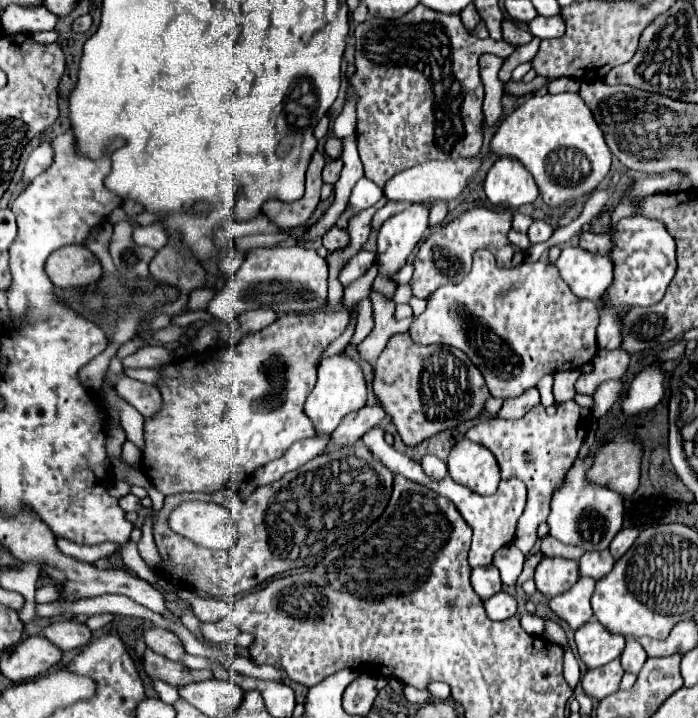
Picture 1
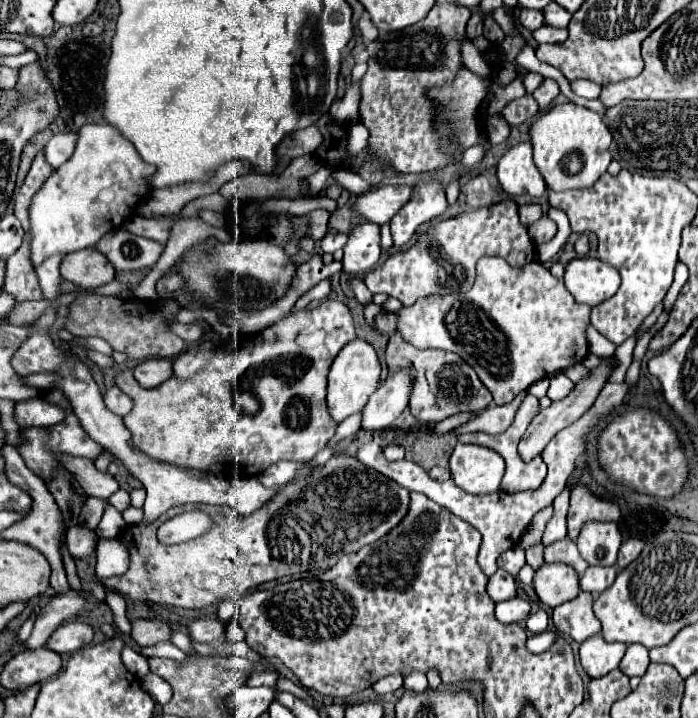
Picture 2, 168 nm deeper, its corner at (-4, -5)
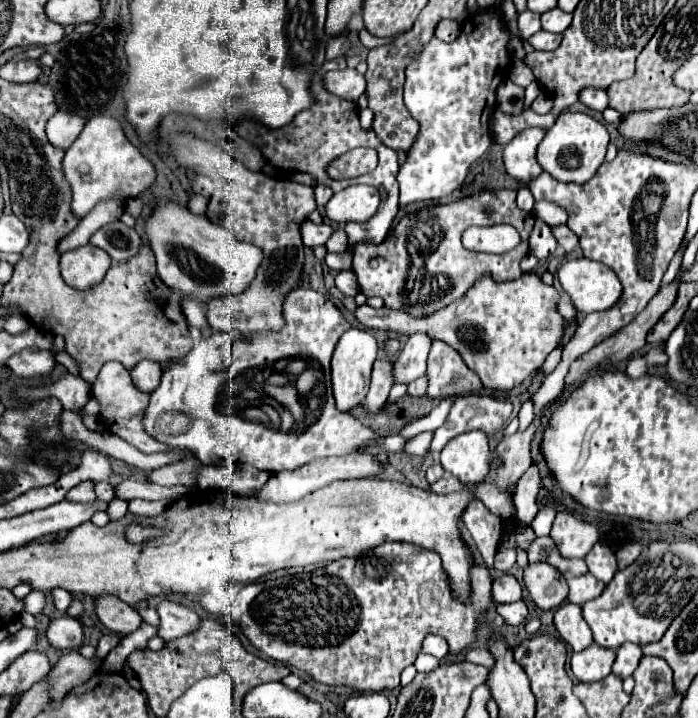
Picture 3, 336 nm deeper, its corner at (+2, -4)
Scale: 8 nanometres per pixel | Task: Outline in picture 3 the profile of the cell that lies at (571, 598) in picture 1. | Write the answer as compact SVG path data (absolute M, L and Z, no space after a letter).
M566 602L554 614L554 624L564 642L572 646L574 652L580 652L592 644L592 630L582 616L580 604Z

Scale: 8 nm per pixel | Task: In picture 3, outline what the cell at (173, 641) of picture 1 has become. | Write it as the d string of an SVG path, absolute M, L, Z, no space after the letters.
M114 596L96 598L96 614L98 614L100 622L108 630L112 630L112 632L116 632L120 636L132 634L144 622L136 608L128 606L126 602L122 602L122 600L114 598Z

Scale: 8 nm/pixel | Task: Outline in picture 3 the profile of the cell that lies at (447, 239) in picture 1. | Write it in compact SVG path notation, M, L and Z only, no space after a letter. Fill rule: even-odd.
M514 190L482 192L450 204L424 208L416 214L406 214L382 244L358 244L354 248L352 270L358 278L362 294L382 296L386 308L406 310L414 316L422 316L436 312L464 296L464 292L482 274L490 274L494 280L520 278L520 260L528 254L528 234L532 226L534 216L516 208ZM492 224L512 224L522 236L522 242L504 254L472 252L462 246L460 238L466 228Z

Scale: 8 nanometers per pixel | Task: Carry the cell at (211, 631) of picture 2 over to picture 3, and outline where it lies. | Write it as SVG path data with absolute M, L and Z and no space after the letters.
M164 600L158 606L158 614L160 614L158 636L164 640L176 640L178 636L196 632L196 628L200 628L202 622L194 610L170 600Z

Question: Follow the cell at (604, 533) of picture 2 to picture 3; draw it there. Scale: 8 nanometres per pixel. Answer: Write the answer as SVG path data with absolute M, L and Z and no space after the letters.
M596 542L594 548L586 554L586 564L588 564L588 570L598 578L602 580L604 584L608 584L614 576L614 572L618 570L616 568L616 556L612 552L612 548L608 548L606 544L602 542Z

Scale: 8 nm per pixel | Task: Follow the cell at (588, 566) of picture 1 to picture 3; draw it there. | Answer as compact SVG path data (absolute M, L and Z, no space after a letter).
M586 572L582 576L568 578L568 586L570 586L568 600L576 602L576 604L584 604L584 602L600 596L604 590L604 584L598 582L590 572Z

